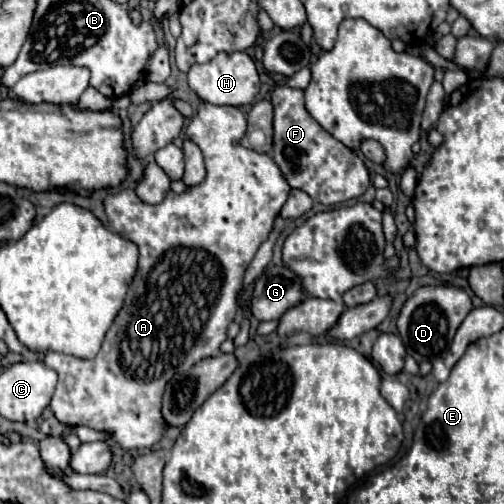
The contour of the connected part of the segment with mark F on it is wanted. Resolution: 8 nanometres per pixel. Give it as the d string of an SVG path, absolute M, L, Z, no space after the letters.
M275 87L271 93L275 107L273 121L273 149L271 159L279 167L281 175L291 189L301 189L323 205L337 205L349 199L361 197L371 185L369 171L355 151L331 137L305 109L305 97L301 89Z

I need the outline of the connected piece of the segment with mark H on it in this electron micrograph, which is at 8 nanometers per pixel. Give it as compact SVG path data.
M217 53L209 63L203 65L193 65L189 69L189 87L207 103L213 105L249 105L255 101L259 93L259 73L255 67L255 61L247 53Z

